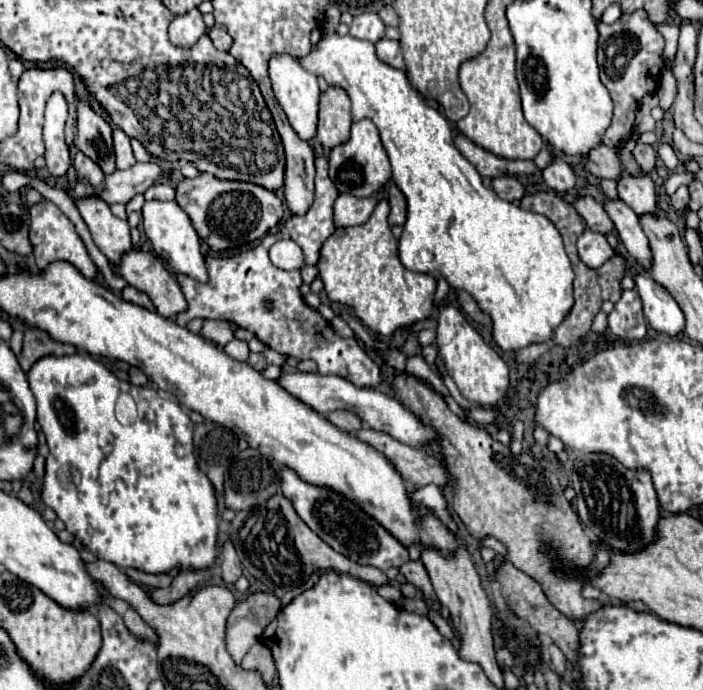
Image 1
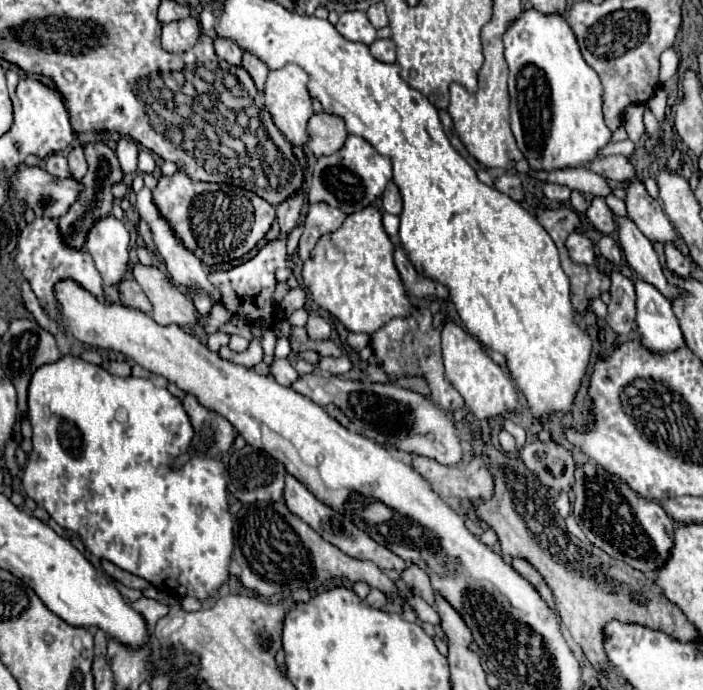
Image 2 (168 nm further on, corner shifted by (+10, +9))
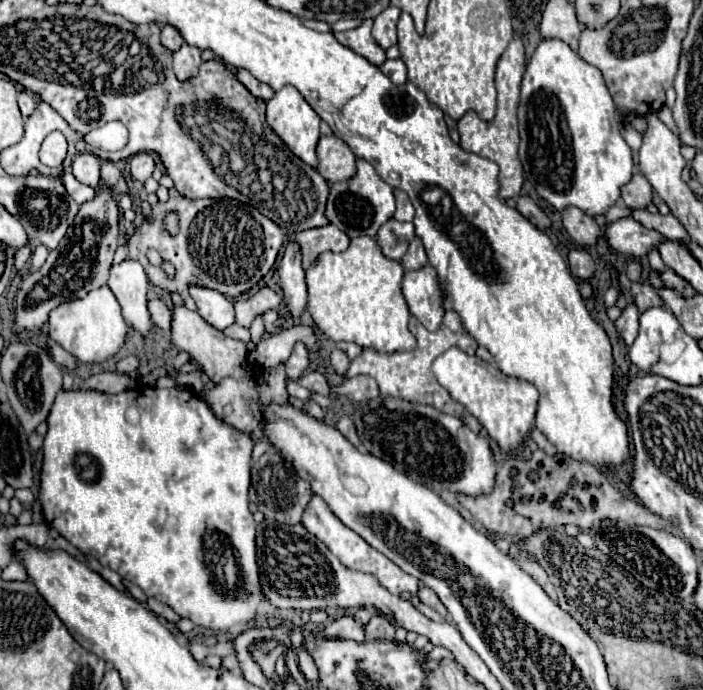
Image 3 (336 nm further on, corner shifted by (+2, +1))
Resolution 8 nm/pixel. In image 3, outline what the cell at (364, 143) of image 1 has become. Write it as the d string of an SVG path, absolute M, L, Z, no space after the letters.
M358 158L358 172L354 178L346 182L336 182L330 186L330 196L326 204L326 218L338 226L348 238L356 236L376 236L378 228L390 220L394 214L394 194L392 186L388 186L374 170L374 166L362 158Z

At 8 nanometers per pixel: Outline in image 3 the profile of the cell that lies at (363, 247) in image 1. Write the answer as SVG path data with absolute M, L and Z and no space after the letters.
M358 236L350 240L350 246L344 252L324 252L316 258L316 262L306 270L308 284L308 310L312 314L314 326L332 342L354 342L360 348L372 348L376 352L398 352L416 346L416 338L408 330L408 304L404 300L400 282L404 270L398 262L384 258L380 252L376 238Z

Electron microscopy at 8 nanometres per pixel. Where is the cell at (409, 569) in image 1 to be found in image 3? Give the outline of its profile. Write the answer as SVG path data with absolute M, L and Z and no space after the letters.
M428 586L420 588L420 592L418 592L418 598L422 600L422 604L430 606L432 610L436 610L440 616L446 616L446 608L444 608L444 604L440 602L440 598L436 596L436 592L434 592L432 588L428 588Z

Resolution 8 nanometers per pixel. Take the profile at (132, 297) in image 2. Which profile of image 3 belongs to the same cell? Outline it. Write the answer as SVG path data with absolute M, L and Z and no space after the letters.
M150 296L148 300L148 310L152 316L152 322L160 326L166 334L170 332L170 322L172 322L172 308L158 296Z

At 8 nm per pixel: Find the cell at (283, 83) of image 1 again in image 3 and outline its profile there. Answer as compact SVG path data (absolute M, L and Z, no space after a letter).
M284 86L274 94L272 100L268 100L266 108L266 124L284 140L284 144L290 148L294 156L304 160L308 166L316 168L316 144L320 138L320 116L312 110L312 106L296 92L294 86Z

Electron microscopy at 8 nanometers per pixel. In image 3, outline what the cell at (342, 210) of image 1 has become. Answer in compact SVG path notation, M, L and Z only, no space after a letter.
M334 224L298 232L294 240L302 252L302 268L308 268L326 250L342 252L344 248L348 248L348 242L350 242L348 236Z

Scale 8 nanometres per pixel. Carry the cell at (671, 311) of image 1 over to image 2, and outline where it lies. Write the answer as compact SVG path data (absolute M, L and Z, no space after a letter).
M636 280L636 326L642 344L658 354L672 352L684 346L684 336L672 312L670 300L652 284Z

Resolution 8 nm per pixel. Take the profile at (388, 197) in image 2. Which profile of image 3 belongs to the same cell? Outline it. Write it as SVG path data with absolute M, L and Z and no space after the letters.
M394 190L394 198L396 198L396 214L394 218L400 220L400 222L408 222L414 218L414 206L412 202L408 200L408 194L402 192L402 190Z

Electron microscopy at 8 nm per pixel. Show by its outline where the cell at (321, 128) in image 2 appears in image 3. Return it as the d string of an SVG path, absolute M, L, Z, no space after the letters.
M322 136L318 142L318 172L326 182L334 184L350 180L356 174L356 156L338 136Z

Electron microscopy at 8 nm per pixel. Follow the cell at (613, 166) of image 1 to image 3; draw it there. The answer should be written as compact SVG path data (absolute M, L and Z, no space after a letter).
M636 172L632 180L622 188L622 200L630 210L648 208L652 204L652 198L654 198L654 190L640 172Z

